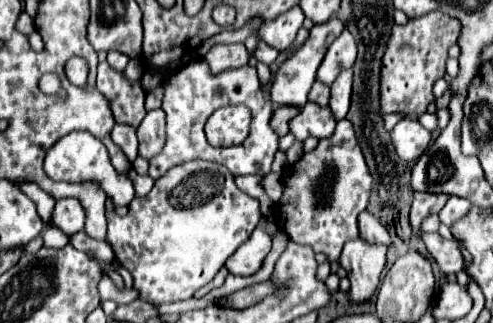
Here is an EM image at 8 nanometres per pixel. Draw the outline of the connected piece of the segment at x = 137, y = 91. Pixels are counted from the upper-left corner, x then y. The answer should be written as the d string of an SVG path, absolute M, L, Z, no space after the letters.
M100 62L96 88L110 102L114 120L118 124L128 124L132 128L140 126L140 122L146 116L146 108L144 108L146 94L140 82L128 80L122 72L114 70L108 62Z

